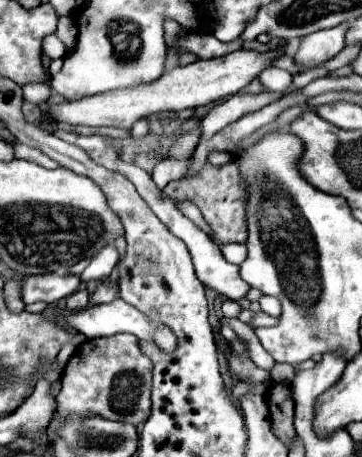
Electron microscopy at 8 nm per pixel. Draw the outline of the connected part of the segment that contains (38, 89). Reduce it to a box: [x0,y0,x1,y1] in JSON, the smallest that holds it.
[21,84,49,104]

